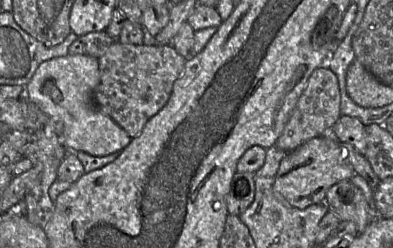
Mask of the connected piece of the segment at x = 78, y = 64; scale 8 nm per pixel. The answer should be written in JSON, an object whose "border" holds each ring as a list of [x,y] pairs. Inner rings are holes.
{"border":[[[68,54],[42,62],[25,86],[26,97],[30,102],[49,118],[62,122],[62,141],[69,152],[80,151],[102,157],[121,152],[132,140],[123,128],[94,105],[92,95],[99,82],[98,58]]]}

